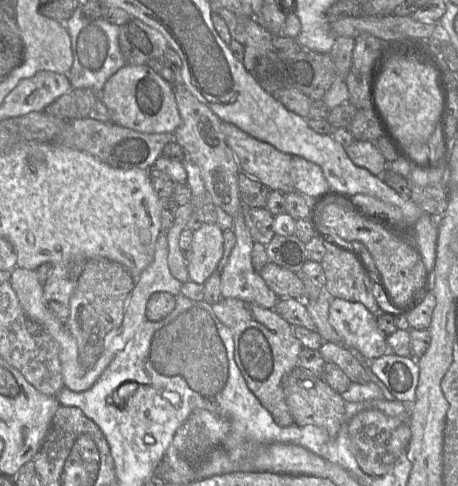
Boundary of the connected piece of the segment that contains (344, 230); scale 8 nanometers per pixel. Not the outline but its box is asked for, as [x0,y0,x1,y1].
[316,198,423,308]

